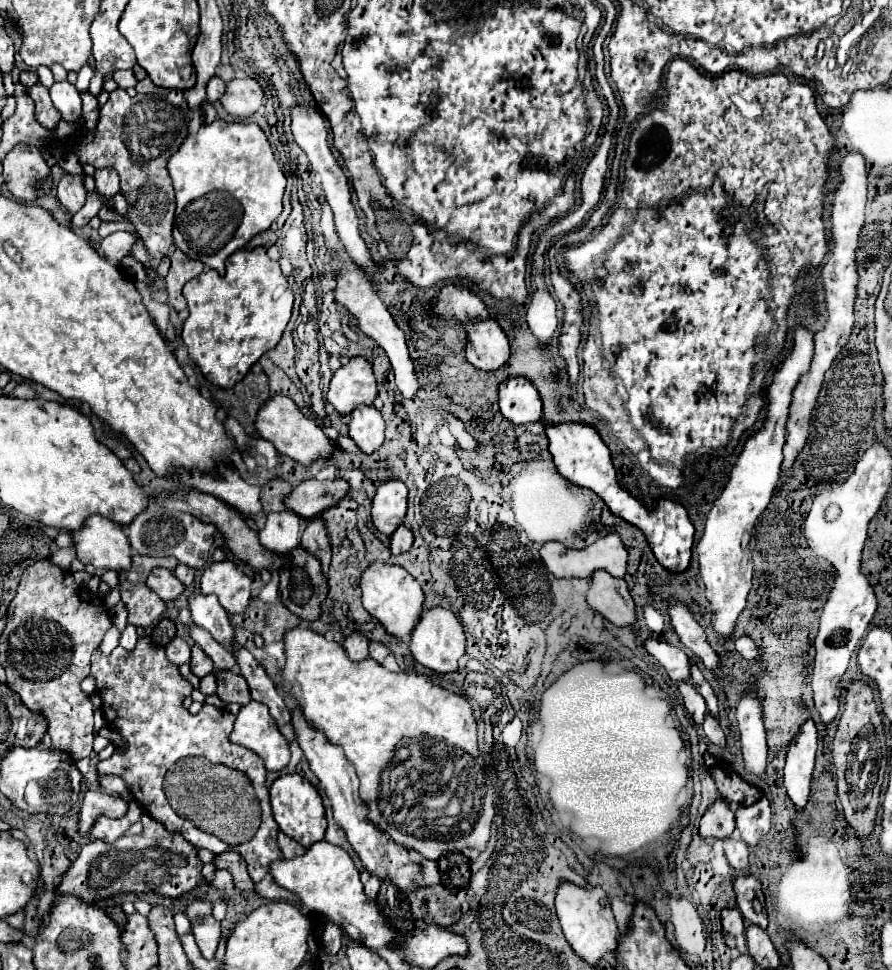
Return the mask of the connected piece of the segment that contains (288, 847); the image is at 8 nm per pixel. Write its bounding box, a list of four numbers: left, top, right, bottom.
[277,832,305,858]

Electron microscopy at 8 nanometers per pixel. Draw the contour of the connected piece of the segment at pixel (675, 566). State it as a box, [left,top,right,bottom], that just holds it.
[545,422,693,572]

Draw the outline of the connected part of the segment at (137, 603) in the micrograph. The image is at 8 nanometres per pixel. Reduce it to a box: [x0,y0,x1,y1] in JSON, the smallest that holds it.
[121,556,177,626]

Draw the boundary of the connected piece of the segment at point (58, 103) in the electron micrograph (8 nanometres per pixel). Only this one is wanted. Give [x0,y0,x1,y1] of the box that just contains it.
[51,80,81,122]

